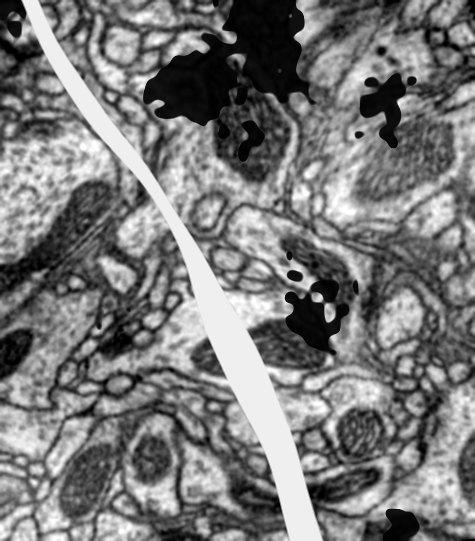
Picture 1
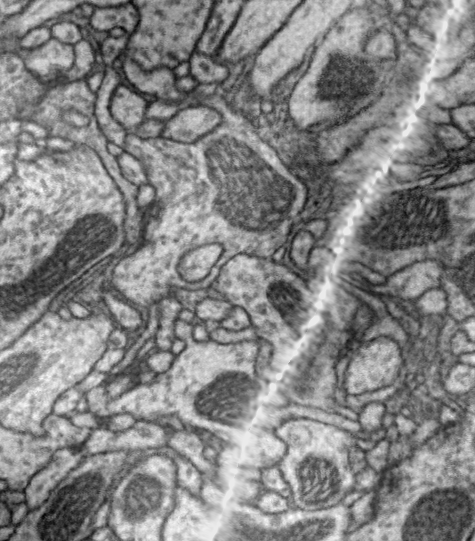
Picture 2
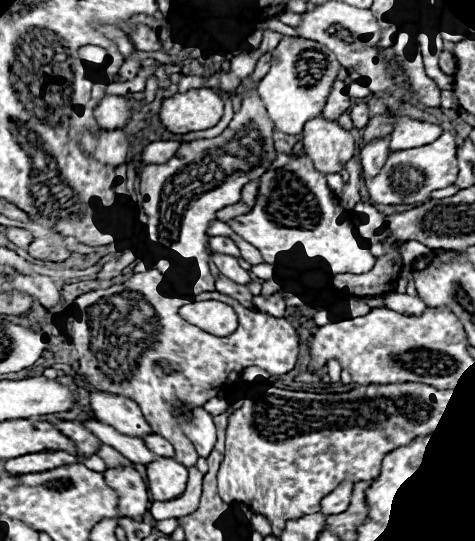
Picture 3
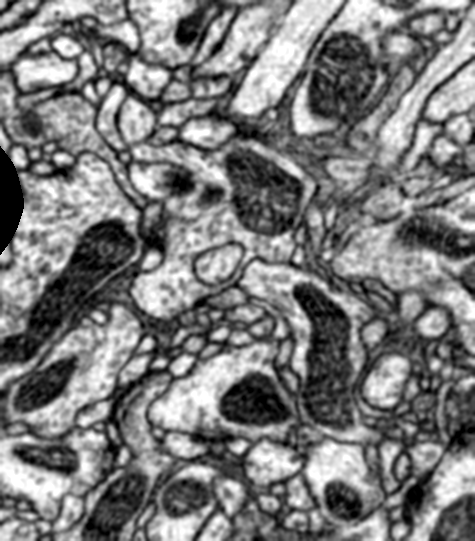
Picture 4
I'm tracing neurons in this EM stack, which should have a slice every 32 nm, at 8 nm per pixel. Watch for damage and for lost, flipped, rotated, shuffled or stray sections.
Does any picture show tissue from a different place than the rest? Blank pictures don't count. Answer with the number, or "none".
none

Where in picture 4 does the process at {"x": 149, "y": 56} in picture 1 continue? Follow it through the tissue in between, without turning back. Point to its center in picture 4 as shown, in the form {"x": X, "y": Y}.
{"x": 164, "y": 135}

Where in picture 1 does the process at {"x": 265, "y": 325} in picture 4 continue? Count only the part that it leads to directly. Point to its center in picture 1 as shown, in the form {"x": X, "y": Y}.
{"x": 260, "y": 270}

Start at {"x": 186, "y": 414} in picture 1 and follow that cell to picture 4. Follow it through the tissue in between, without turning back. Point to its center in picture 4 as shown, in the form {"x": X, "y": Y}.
{"x": 232, "y": 494}

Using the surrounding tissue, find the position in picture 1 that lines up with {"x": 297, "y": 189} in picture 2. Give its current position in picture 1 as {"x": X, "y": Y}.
{"x": 294, "y": 128}

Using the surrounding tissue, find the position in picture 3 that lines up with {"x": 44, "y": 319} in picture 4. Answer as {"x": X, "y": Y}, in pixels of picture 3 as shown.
{"x": 370, "y": 408}

